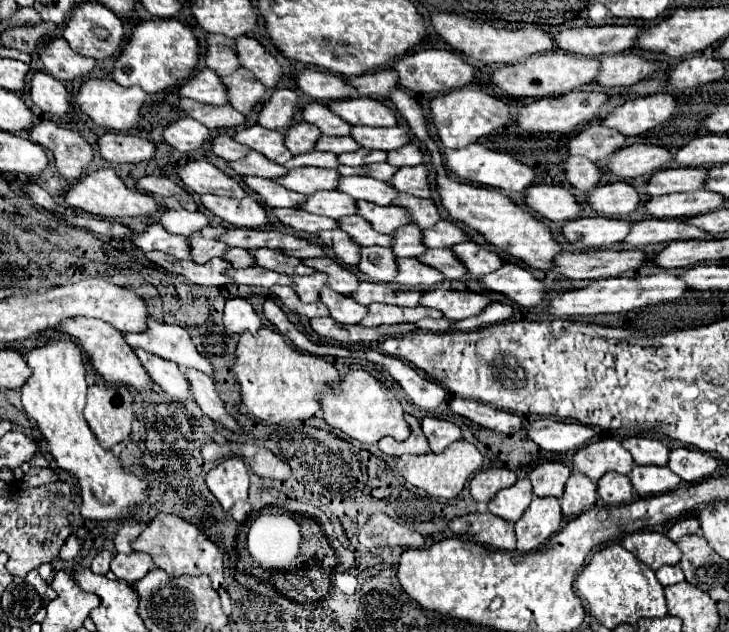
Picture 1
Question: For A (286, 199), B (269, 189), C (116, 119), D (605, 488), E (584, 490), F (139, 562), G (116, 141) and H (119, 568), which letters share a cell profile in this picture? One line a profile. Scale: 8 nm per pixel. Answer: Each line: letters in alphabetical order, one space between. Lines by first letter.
A B
C
D
E
F H
G

